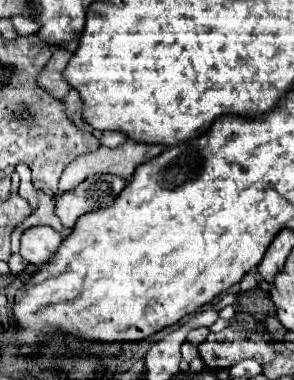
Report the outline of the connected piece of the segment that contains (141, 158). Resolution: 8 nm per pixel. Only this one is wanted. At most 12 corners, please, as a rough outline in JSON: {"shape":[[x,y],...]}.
{"shape":[[126,140],[98,148],[66,166],[60,192],[92,174],[126,180],[136,166],[154,158],[158,146]]}

